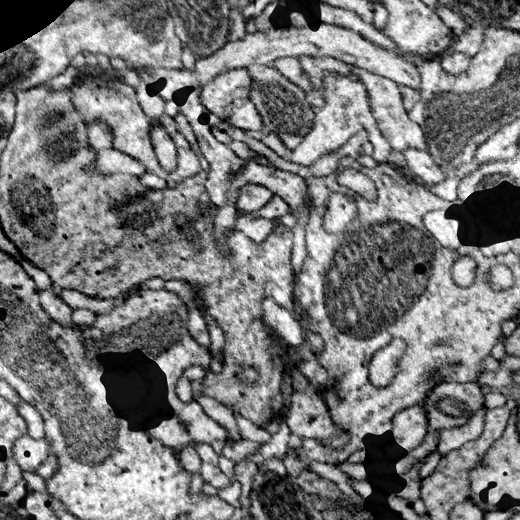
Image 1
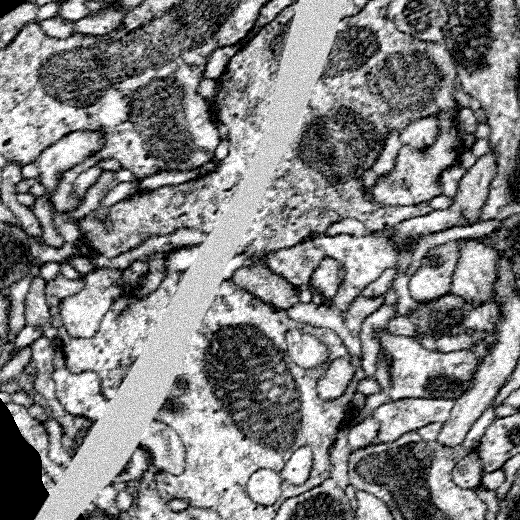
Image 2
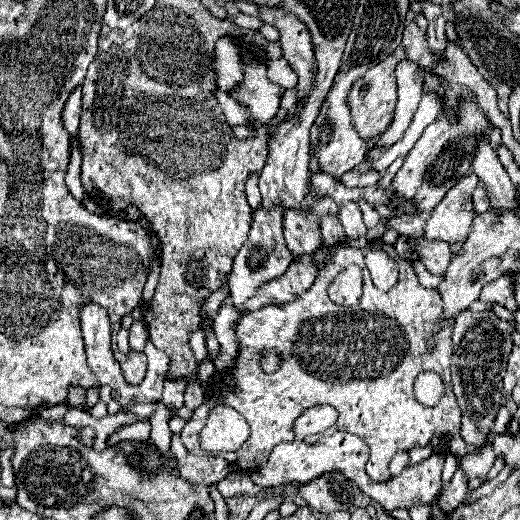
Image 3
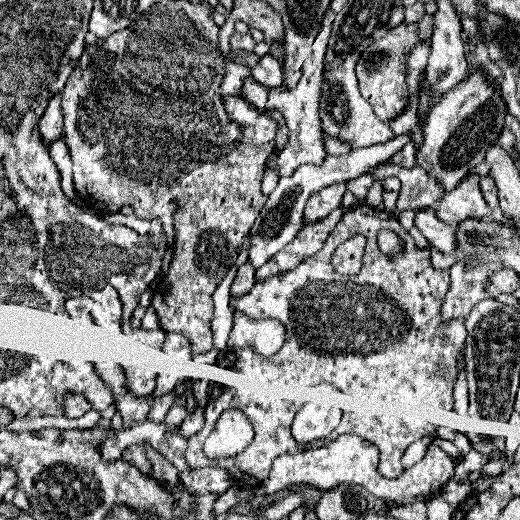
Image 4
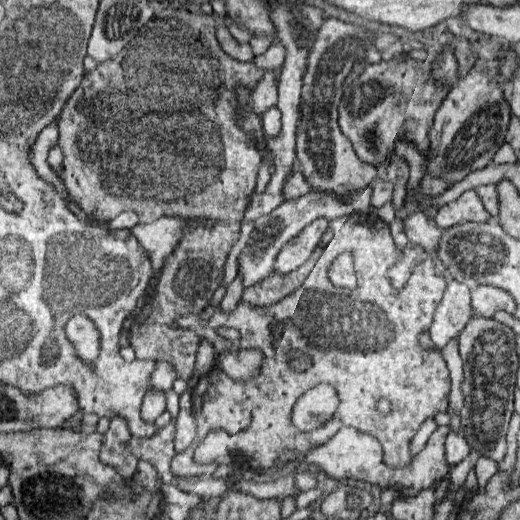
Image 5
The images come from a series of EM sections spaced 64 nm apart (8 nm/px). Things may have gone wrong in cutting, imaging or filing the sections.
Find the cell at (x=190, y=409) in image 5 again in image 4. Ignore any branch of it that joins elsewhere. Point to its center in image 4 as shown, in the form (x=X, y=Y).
(x=191, y=426)

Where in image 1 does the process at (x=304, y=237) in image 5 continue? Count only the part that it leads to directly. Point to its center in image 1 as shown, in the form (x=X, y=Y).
(x=251, y=198)

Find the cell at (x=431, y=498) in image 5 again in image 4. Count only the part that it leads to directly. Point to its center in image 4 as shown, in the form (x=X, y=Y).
(x=415, y=515)

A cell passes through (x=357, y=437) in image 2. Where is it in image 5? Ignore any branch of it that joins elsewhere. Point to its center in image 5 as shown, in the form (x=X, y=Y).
(x=419, y=231)

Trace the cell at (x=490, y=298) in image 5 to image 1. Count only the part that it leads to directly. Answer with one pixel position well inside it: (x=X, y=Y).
(x=501, y=145)

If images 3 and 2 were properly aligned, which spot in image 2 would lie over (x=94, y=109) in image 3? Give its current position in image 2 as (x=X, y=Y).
(x=278, y=28)

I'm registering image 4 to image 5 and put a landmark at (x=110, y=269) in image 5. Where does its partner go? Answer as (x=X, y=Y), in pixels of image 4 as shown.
(x=111, y=257)

